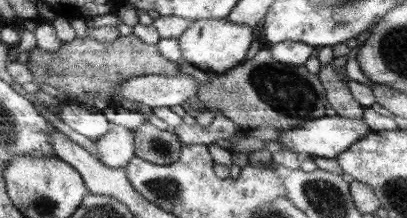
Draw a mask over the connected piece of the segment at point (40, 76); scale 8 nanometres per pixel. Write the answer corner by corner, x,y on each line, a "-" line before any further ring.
133,34
118,36
114,43
103,44
96,40
76,38
70,43
62,42
56,52
48,52
34,48
28,52
29,60
26,66
33,73
34,83
47,83
63,90
70,97
76,96
83,102
85,96
101,98
108,103
108,107
120,105
121,98
114,90
127,78
133,76
162,75
176,76
177,63
164,58
154,44
146,44

